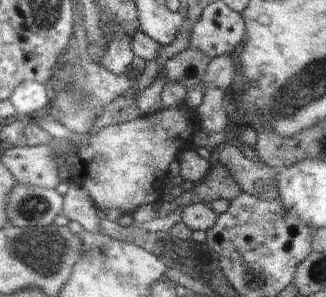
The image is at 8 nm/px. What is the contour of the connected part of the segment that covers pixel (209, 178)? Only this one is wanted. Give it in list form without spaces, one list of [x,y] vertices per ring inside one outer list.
[[[214,158],[211,160],[207,175],[195,184],[190,193],[182,194],[170,204],[160,202],[159,216],[166,217],[178,207],[183,208],[198,202],[211,205],[213,201],[220,198],[231,201],[236,199],[242,192],[240,184],[228,171],[228,165]]]

